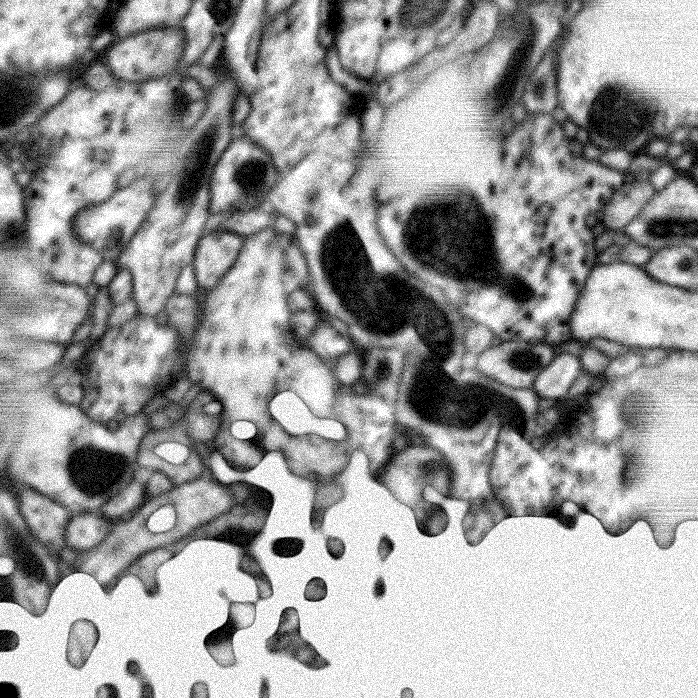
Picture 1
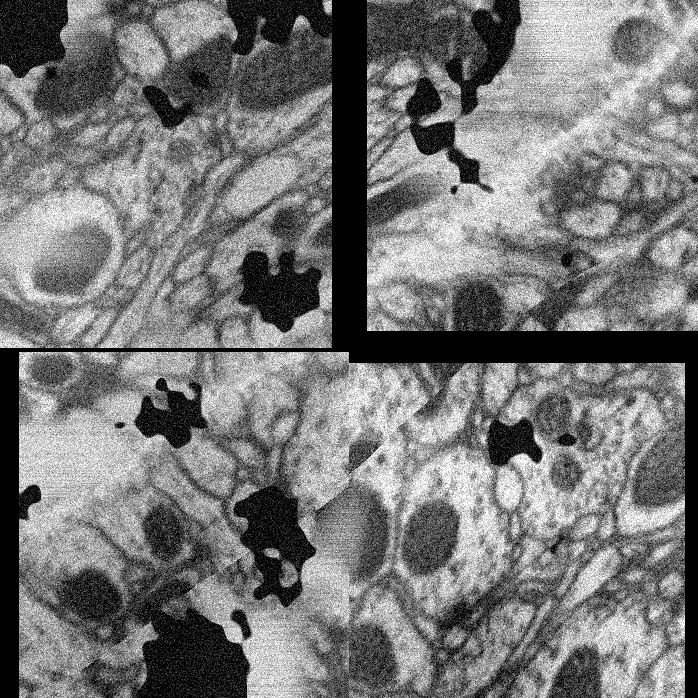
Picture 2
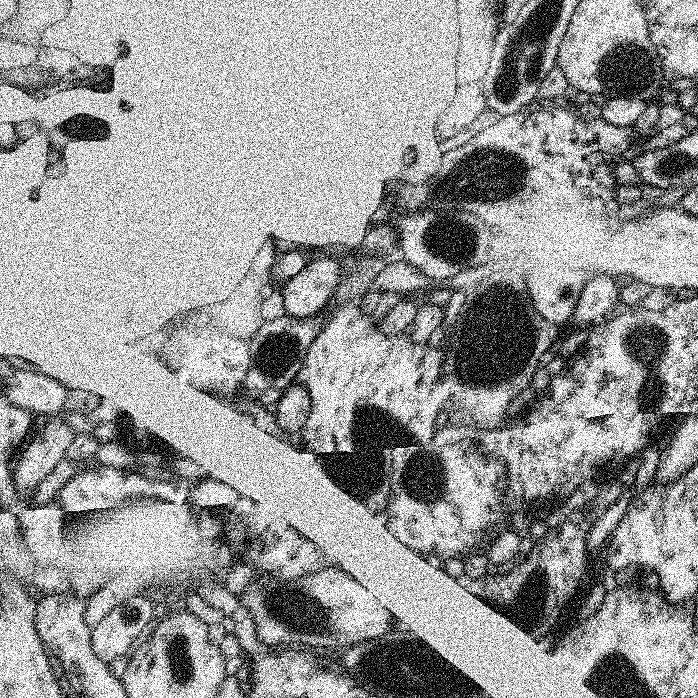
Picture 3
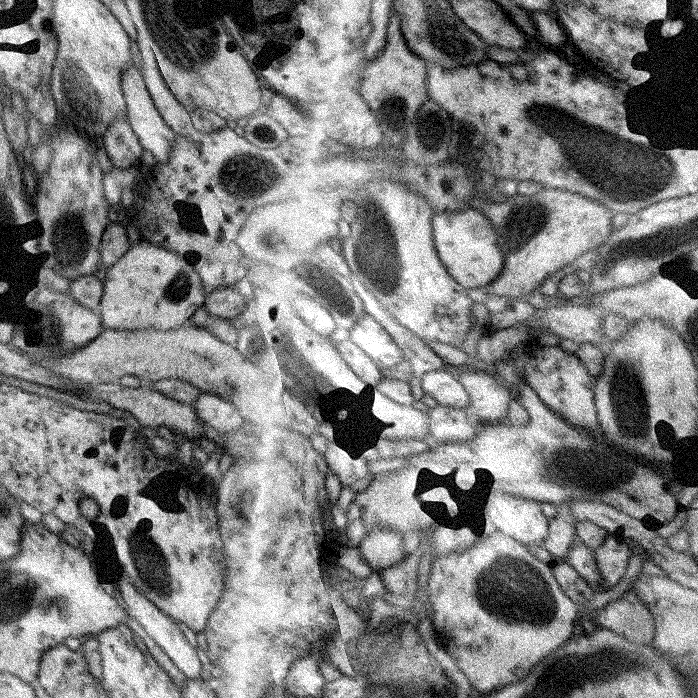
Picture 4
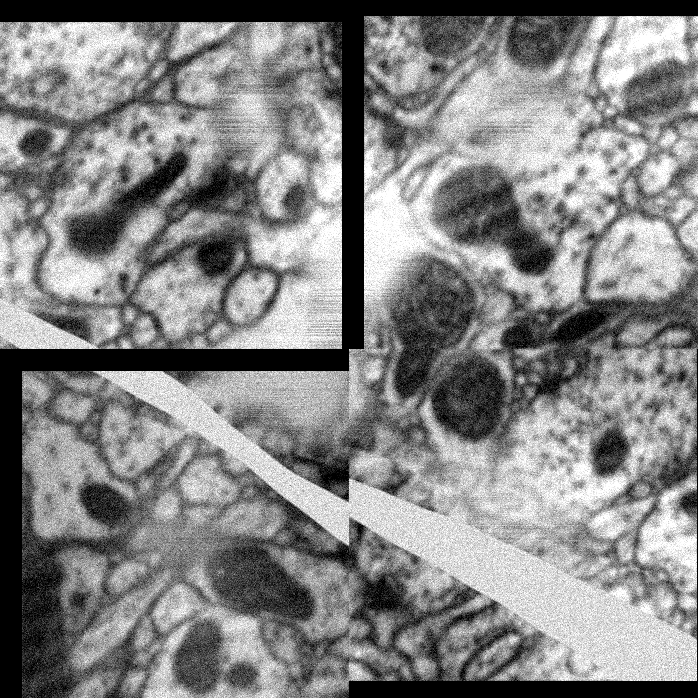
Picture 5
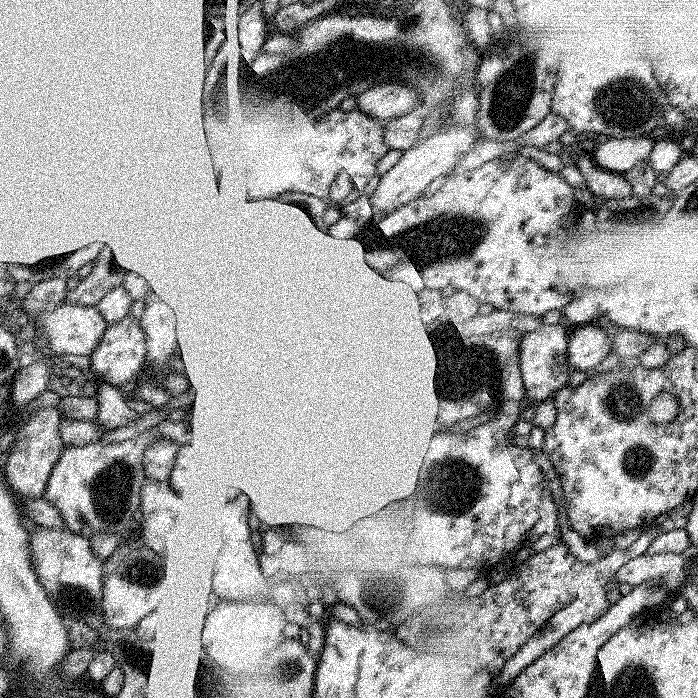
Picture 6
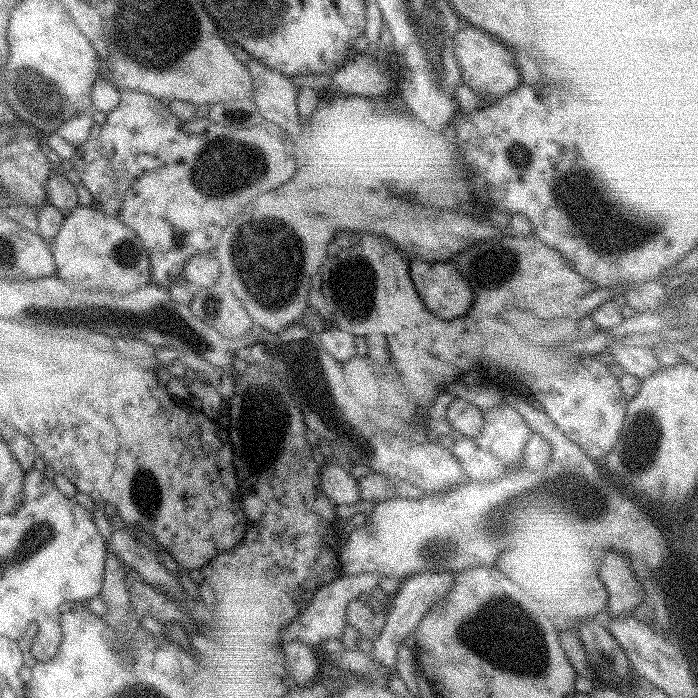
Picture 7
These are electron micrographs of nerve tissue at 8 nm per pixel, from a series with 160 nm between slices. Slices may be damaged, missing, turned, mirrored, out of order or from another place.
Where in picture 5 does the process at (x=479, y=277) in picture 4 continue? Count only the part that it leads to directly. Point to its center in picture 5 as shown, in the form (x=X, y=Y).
(x=247, y=299)

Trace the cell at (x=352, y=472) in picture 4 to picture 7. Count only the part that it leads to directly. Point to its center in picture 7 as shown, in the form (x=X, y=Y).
(x=339, y=486)

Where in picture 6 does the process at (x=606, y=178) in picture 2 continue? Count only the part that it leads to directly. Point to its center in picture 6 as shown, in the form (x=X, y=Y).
(x=637, y=217)

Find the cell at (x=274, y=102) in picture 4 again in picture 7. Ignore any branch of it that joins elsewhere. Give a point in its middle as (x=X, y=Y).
(x=269, y=254)

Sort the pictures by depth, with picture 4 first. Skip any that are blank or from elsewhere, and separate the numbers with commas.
4, 7, 5, 1, 3, 6, 2

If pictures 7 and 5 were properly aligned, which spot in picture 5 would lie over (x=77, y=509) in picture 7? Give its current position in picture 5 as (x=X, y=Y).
(x=672, y=486)

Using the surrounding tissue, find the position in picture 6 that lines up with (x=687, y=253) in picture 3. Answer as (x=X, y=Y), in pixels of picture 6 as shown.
(x=664, y=304)

